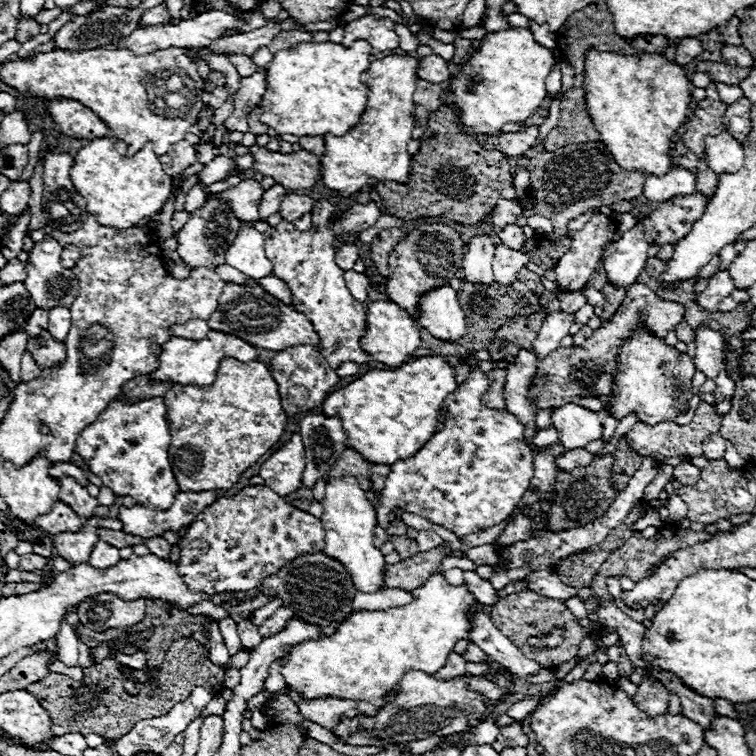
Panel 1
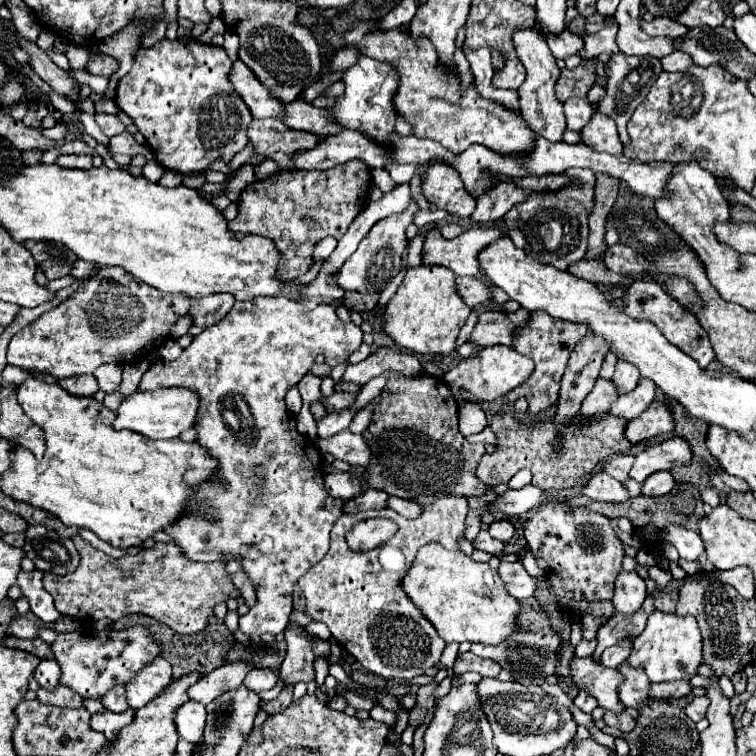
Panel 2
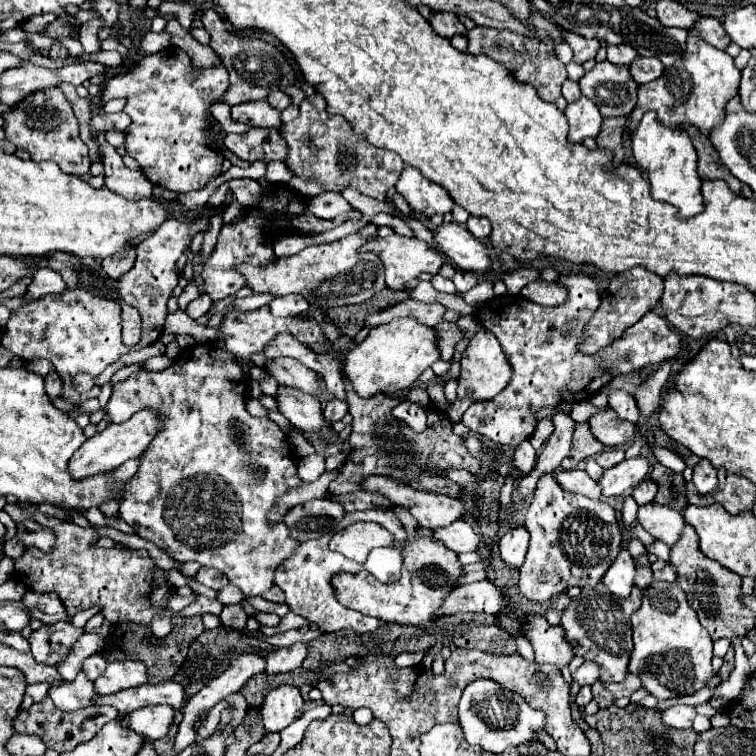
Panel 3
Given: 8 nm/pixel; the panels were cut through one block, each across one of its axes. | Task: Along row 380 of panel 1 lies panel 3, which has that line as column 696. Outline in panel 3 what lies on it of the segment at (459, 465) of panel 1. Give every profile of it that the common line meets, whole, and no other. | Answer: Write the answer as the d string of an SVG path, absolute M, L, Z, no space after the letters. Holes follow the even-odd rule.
M700 460L696 466L694 466L694 476L692 476L692 482L696 486L696 490L700 494L708 494L710 490L714 490L716 486L716 468L710 466L710 462L706 460Z

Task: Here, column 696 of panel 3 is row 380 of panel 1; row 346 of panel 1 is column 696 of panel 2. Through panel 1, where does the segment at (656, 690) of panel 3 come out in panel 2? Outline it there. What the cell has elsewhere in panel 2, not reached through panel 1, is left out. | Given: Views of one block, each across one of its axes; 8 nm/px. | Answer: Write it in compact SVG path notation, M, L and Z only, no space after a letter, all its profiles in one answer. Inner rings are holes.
M654 610L648 618L644 632L634 638L628 664L642 666L650 682L690 680L702 664L702 636L696 618Z

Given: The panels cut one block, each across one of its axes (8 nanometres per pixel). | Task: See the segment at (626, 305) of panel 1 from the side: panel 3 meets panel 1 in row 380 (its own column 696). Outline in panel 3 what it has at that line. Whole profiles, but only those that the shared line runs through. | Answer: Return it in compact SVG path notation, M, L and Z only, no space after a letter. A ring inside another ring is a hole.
M690 524L684 526L680 540L670 548L670 562L678 568L676 584L682 586L682 590L686 592L690 606L698 612L700 624L708 630L712 640L718 640L718 638L732 640L734 636L740 636L740 638L746 636L746 630L754 626L754 612L738 600L742 592L740 590L742 578L700 552L698 534Z

